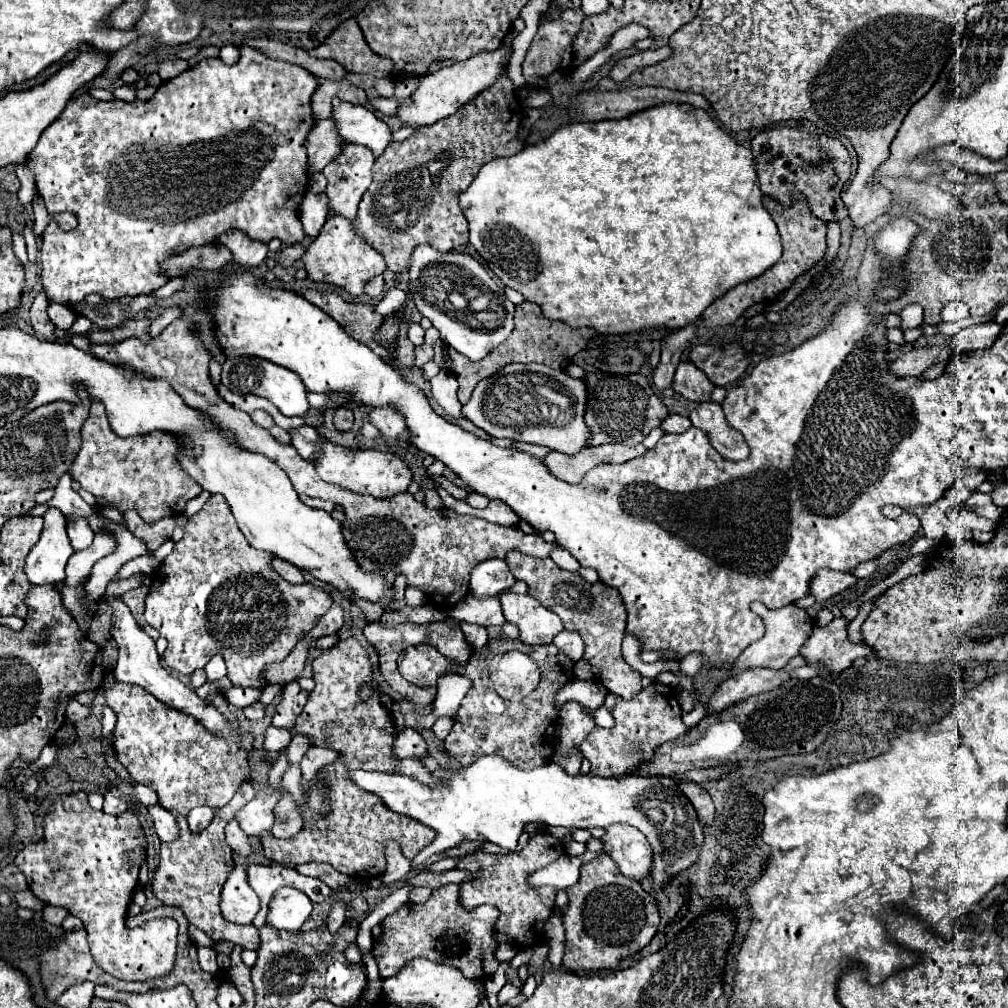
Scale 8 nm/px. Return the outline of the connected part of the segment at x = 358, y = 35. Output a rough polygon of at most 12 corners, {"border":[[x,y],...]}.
{"border":[[354,19],[340,23],[312,57],[350,73],[388,77],[392,61],[372,53]]}

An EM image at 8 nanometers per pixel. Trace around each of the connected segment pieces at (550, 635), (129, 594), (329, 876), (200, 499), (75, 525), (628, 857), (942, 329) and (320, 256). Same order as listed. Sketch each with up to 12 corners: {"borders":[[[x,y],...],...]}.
{"borders":[[[502,593],[502,613],[524,645],[548,645],[560,617],[530,595]],[[136,587],[122,595],[138,625],[150,635],[158,631],[142,617],[148,587]],[[306,863],[298,873],[316,877],[330,889],[346,889],[354,877],[338,873],[326,863]],[[203,490],[187,503],[183,514],[190,518],[200,511],[210,497]],[[84,517],[68,519],[68,537],[74,551],[92,543],[94,533]],[[610,825],[600,837],[624,877],[650,873],[652,847],[630,825]],[[992,315],[968,317],[956,323],[940,323],[936,331],[952,337],[960,329],[992,321]],[[328,217],[302,261],[310,281],[352,297],[386,269],[344,217]]]}

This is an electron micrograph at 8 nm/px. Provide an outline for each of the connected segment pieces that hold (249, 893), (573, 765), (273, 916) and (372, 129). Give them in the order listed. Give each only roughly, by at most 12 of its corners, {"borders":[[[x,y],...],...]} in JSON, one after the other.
{"borders":[[[236,865],[222,889],[222,917],[248,925],[260,899]],[[576,701],[560,709],[552,757],[566,773],[580,773],[578,745],[594,719]],[[298,889],[274,893],[266,924],[298,931],[312,901]],[[334,101],[330,119],[344,143],[378,157],[390,143],[370,109]]]}

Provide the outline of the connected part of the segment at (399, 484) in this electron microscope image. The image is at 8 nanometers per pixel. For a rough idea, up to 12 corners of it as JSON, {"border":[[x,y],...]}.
{"border":[[326,441],[314,465],[324,481],[390,499],[412,471],[396,453]]}

